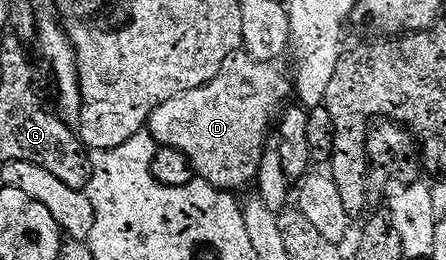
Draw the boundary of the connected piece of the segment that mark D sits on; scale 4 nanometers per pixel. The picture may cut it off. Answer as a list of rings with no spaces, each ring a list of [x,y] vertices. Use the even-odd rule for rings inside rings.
[[[248,53],[230,56],[222,65],[218,77],[198,89],[183,91],[170,101],[158,105],[152,111],[146,124],[147,134],[152,134],[161,147],[173,147],[180,150],[192,163],[195,174],[214,185],[219,191],[235,193],[239,187],[250,184],[257,178],[259,165],[266,150],[264,142],[268,139],[268,126],[273,126],[278,108],[285,102],[288,91],[290,95],[289,76],[279,71],[275,62],[260,62]]]

